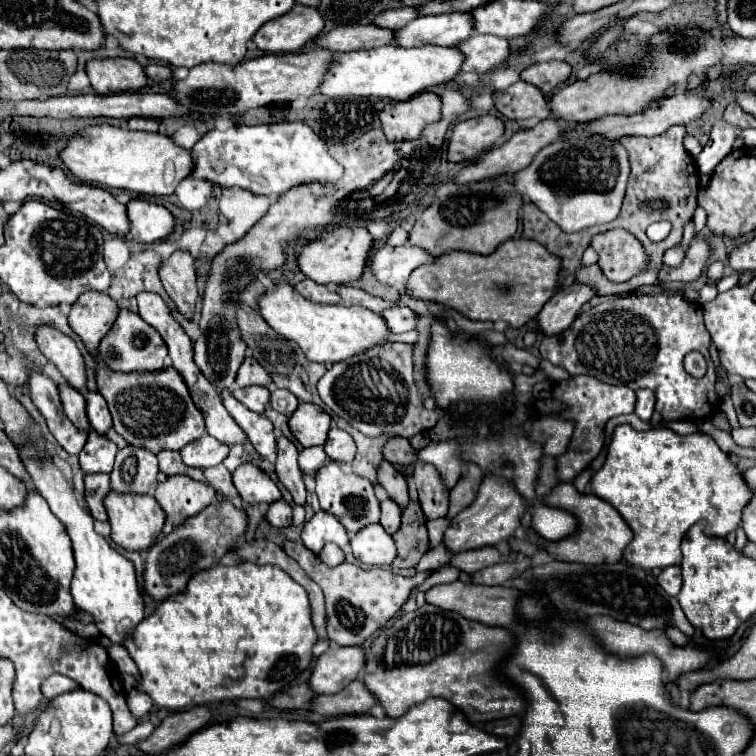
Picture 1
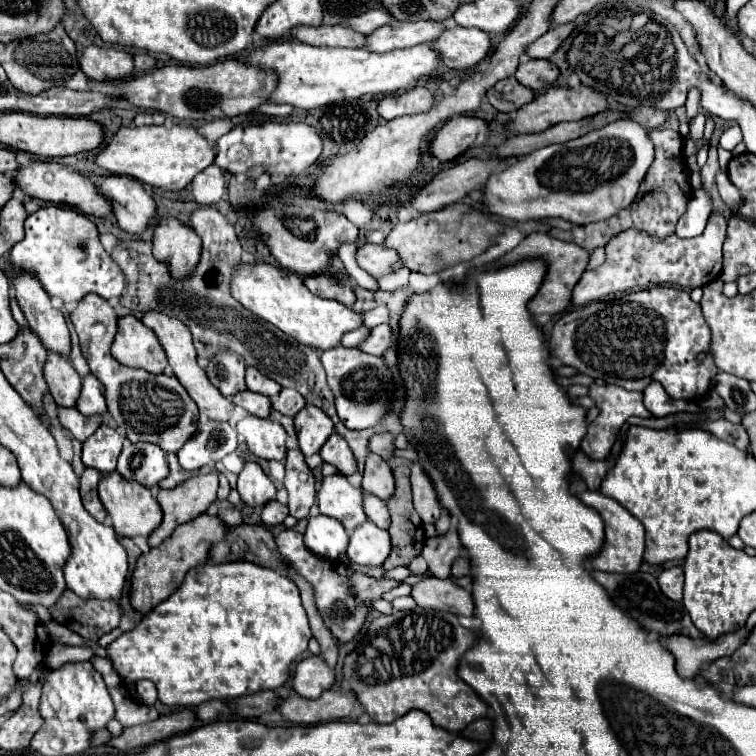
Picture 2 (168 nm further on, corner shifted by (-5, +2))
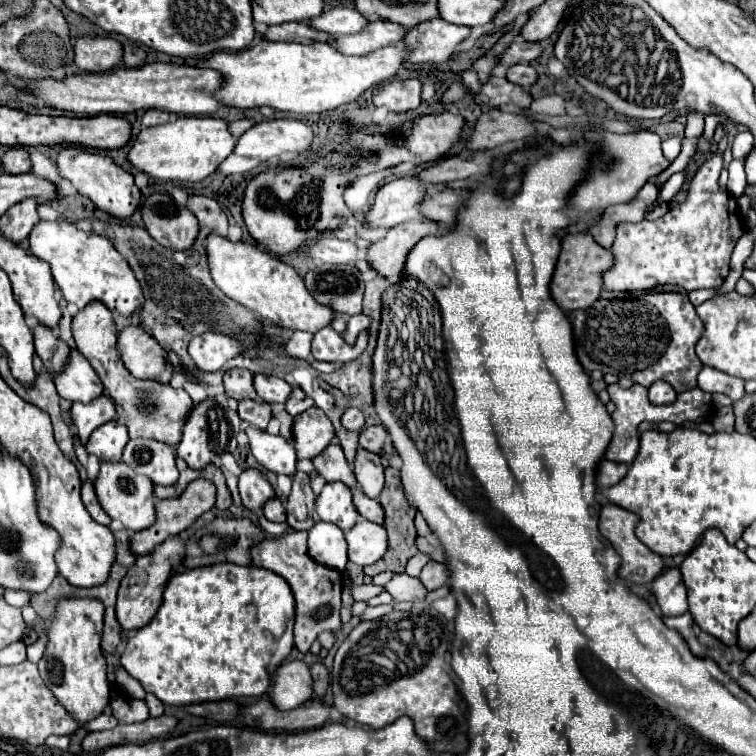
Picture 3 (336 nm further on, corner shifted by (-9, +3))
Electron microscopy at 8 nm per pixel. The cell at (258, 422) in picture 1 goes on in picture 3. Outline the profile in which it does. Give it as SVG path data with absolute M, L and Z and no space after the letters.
M247 426L247 436L251 444L251 454L269 472L293 476L295 474L295 448L281 436L271 436L259 428Z

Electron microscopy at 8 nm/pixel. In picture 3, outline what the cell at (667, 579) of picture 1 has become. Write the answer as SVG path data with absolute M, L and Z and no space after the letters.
M671 568L653 580L653 594L663 616L679 616L689 610L687 590L679 568Z

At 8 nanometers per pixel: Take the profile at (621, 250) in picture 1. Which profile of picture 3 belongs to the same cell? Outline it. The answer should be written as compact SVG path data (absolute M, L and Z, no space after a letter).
M727 136L717 144L715 154L707 158L689 182L687 198L679 204L671 204L663 218L653 222L643 220L637 224L625 222L617 226L617 238L613 244L617 264L605 272L605 290L633 292L673 284L691 292L701 288L719 288L725 282L733 246L747 228L735 196L719 186L719 172L724 168L722 154L726 148Z

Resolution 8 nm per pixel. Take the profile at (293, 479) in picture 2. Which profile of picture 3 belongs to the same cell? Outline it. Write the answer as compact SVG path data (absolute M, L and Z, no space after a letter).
M305 472L293 476L293 490L287 500L287 524L293 530L309 530L315 524L315 494Z

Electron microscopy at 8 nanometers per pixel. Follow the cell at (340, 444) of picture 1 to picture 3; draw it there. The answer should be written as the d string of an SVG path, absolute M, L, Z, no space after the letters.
M331 442L319 456L315 456L313 466L327 482L343 482L349 488L355 488L357 484L353 480L353 470L347 466L343 450L337 442Z

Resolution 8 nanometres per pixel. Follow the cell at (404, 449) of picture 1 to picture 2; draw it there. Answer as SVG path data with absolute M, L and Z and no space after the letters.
M377 433L369 441L369 449L377 455L381 455L385 461L391 461L395 457L395 443L391 433Z

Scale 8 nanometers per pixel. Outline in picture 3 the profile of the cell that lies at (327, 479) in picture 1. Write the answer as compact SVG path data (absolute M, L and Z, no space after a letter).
M337 482L325 484L321 494L317 496L315 512L319 520L333 522L343 532L353 528L353 524L359 520L357 510L353 508L353 502L351 502L351 490L345 488L345 484L337 484Z

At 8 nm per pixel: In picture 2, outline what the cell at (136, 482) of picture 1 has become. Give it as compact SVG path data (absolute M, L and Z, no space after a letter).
M131 443L131 445L125 445L121 451L117 461L117 471L125 479L137 481L143 487L151 489L169 475L167 455L159 445Z

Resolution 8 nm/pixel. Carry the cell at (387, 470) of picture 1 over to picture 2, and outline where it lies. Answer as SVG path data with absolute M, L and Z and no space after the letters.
M375 453L367 455L365 461L365 475L363 475L363 489L367 493L373 493L381 497L383 501L389 501L389 497L395 493L395 477L389 467L389 463L383 457L377 457Z

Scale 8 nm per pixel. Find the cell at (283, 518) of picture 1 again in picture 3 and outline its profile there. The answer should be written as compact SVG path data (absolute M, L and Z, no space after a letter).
M271 498L265 506L263 506L265 518L271 522L285 522L285 508L281 504L279 498Z

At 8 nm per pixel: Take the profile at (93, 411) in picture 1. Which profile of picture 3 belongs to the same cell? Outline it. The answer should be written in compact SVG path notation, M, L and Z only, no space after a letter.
M79 350L69 352L65 368L53 376L57 394L71 402L89 402L103 394L103 384Z

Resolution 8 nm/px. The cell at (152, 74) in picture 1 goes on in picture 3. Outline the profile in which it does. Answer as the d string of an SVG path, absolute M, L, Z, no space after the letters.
M137 44L123 46L123 64L125 66L139 66L145 62L145 50Z

